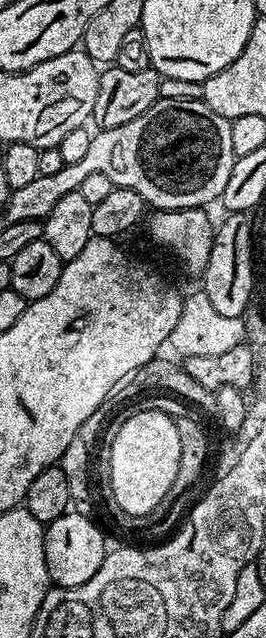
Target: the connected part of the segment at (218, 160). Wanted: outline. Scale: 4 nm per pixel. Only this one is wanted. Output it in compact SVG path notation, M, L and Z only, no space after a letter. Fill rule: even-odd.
M161 97L155 104L151 104L151 108L147 108L147 112L143 112L143 116L138 116L136 120L130 120L128 124L123 124L119 128L97 130L96 133L92 135L90 144L88 145L88 151L84 155L83 160L79 160L78 163L81 165L81 168L87 172L87 176L91 176L92 174L102 174L113 181L114 187L134 189L154 211L159 211L195 210L208 207L208 202L216 203L221 197L223 188L227 188L227 180L231 177L231 168L233 167L234 161L233 149L231 148L230 119L219 116L219 112L212 110L204 100L199 98Z

